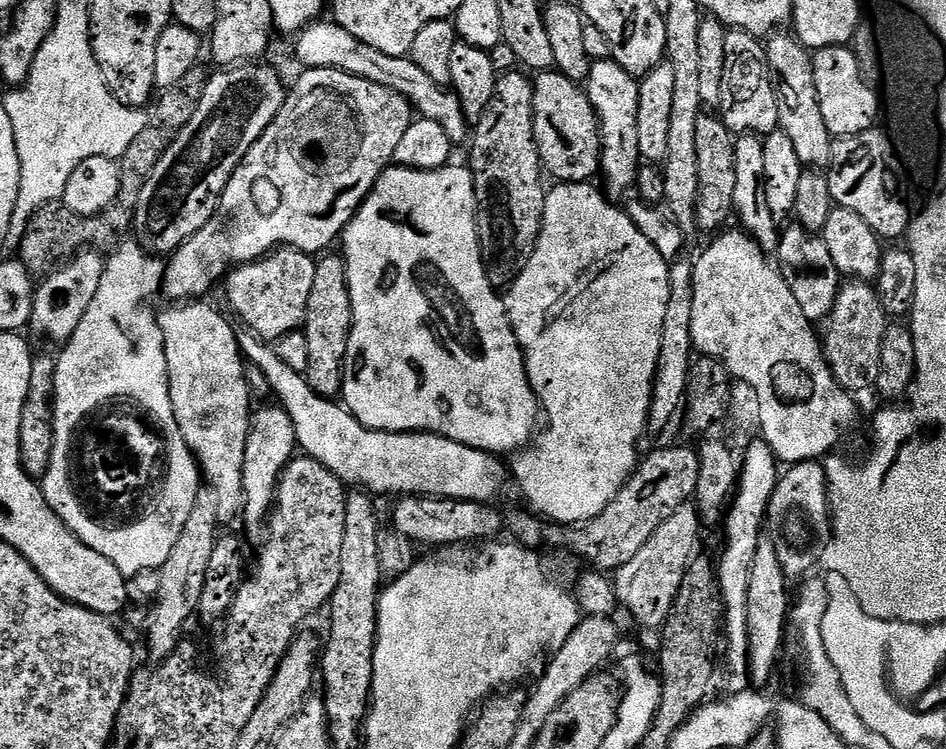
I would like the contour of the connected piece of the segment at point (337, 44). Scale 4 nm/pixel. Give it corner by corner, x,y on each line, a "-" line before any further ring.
316,22
305,28
294,40
296,56
304,63
305,69
338,70
362,78
369,84
388,88
391,92
397,92
403,100
408,101
423,119
438,122
438,126
442,126
442,130
446,130
446,138
450,138
453,145
460,146
463,140
465,143
469,139
470,124
460,110
460,103
455,92
433,83
428,75
408,56
387,56
366,46
358,38
354,38
354,34
350,34
350,30
346,30
338,23
320,23

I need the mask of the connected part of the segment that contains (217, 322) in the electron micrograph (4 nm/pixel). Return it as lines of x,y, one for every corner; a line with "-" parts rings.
188,302
183,306
172,306
169,312
160,312
160,333
164,339
164,353
168,367
170,394
167,403
172,404
174,427
184,441
184,447
191,450
202,473
203,483
216,499
216,514
221,525
239,517
244,502
242,470
246,458
246,438
252,425
252,392
248,389
248,376
244,373
246,360
240,351
238,332
228,325
227,315
219,316
208,302

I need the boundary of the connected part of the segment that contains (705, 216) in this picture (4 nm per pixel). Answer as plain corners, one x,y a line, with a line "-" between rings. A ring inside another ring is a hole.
702,114
698,120
698,202
696,203
696,226
702,233
716,234
725,227
724,223
733,219
734,185
736,167
734,154
736,153
737,137
729,132
723,119
716,114

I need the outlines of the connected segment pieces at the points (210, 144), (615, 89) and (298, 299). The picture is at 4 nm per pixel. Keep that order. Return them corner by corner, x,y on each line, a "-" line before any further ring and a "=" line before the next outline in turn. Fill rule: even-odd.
237,66
216,72
217,76
209,82
208,89
199,93
194,118
186,122
178,138
168,147
166,154
162,154
149,180
142,186
137,199
134,240
146,253
157,258
171,257
177,248
214,219
218,212
220,195
226,190
234,170
238,170
250,146
254,146
254,142
262,138
270,122
274,122
278,110
284,104
286,84
284,88
274,69
256,67
260,66
=
612,59
597,60
588,69
586,91
588,101
600,121
600,172
604,184
608,187
607,195
624,196
636,187
640,176
642,157
638,146
638,98
640,83
637,77
630,75
=
277,250
262,260
255,260
252,264
245,264
229,271
226,277
228,284
228,304
232,307
231,315
245,324
249,333
255,334
265,342
276,342
283,336
299,329
304,322
304,315
310,302
310,286
314,284
314,270
316,260
309,253
295,250

